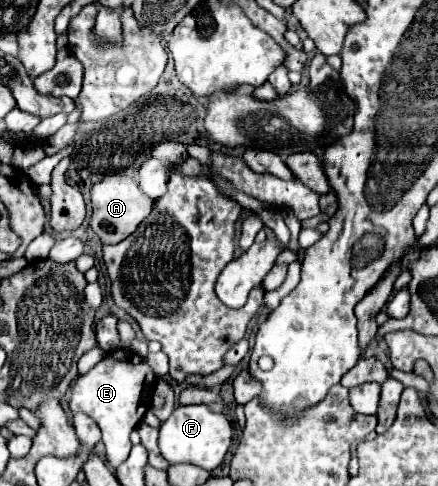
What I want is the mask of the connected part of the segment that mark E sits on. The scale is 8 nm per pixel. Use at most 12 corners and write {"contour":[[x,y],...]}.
{"contour":[[126,348],[72,386],[70,410],[96,420],[106,462],[130,454],[156,376]]}

